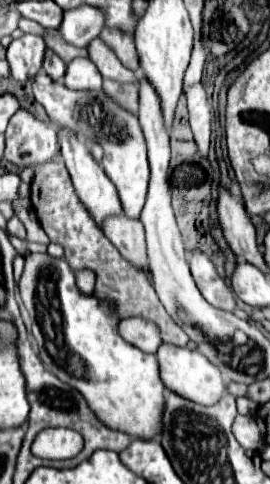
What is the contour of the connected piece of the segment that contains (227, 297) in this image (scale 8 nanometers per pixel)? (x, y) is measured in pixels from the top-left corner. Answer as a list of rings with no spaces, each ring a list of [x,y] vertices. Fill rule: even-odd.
[[[192,251],[190,271],[192,271],[192,277],[194,277],[200,293],[204,295],[204,299],[210,305],[224,309],[224,311],[234,311],[236,303],[234,303],[232,289],[216,273],[214,265],[210,263],[210,259],[202,251]]]

